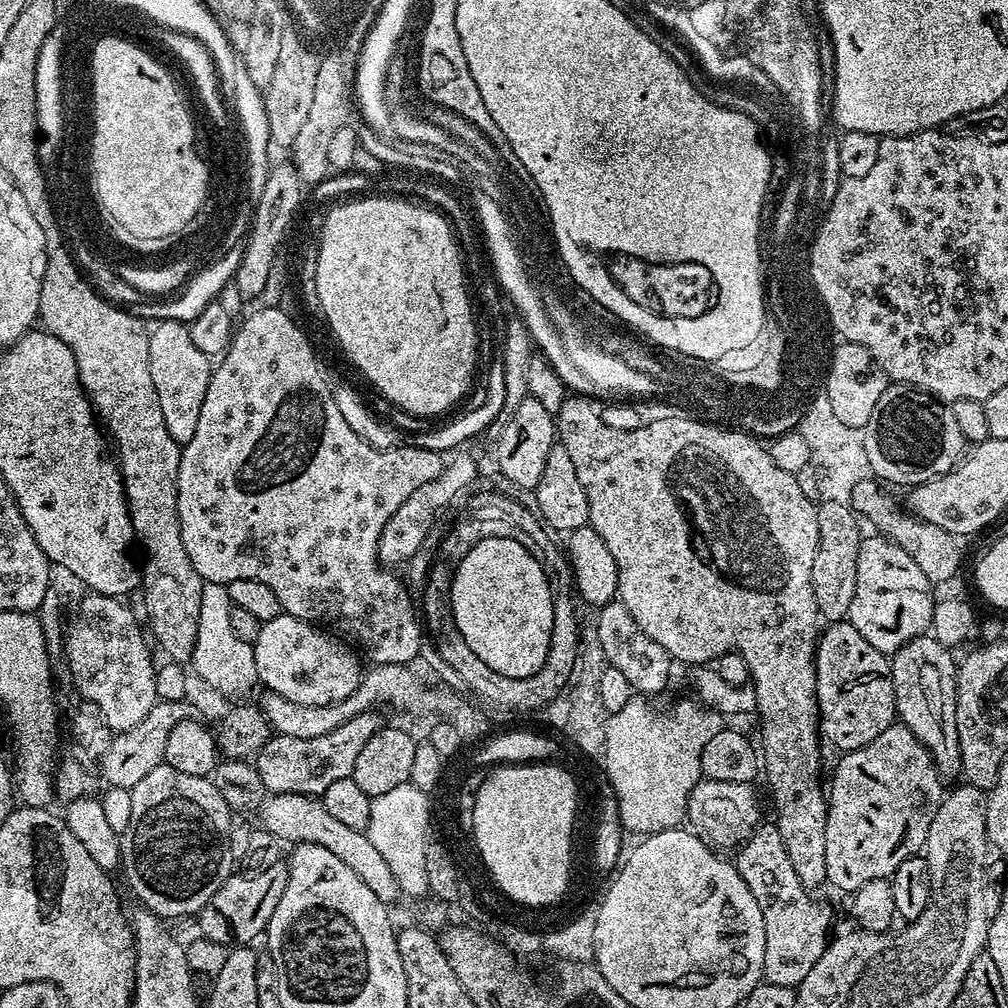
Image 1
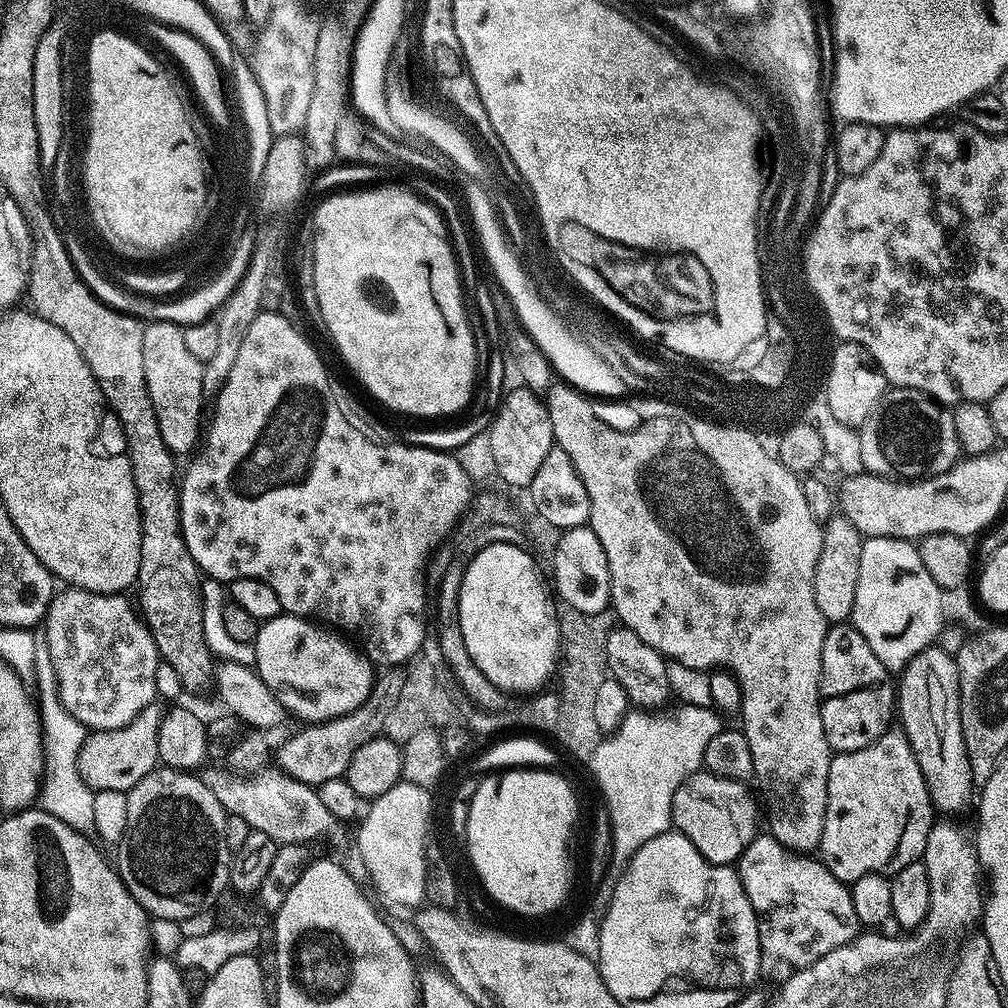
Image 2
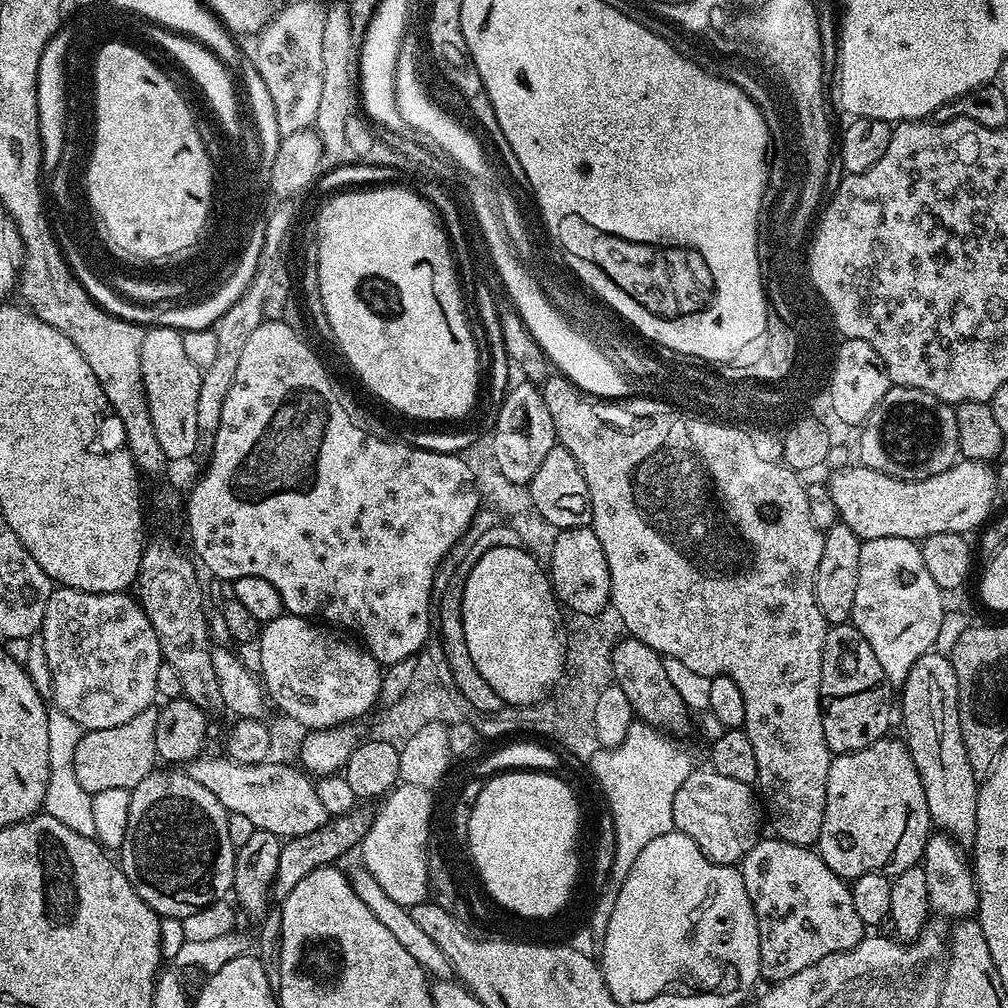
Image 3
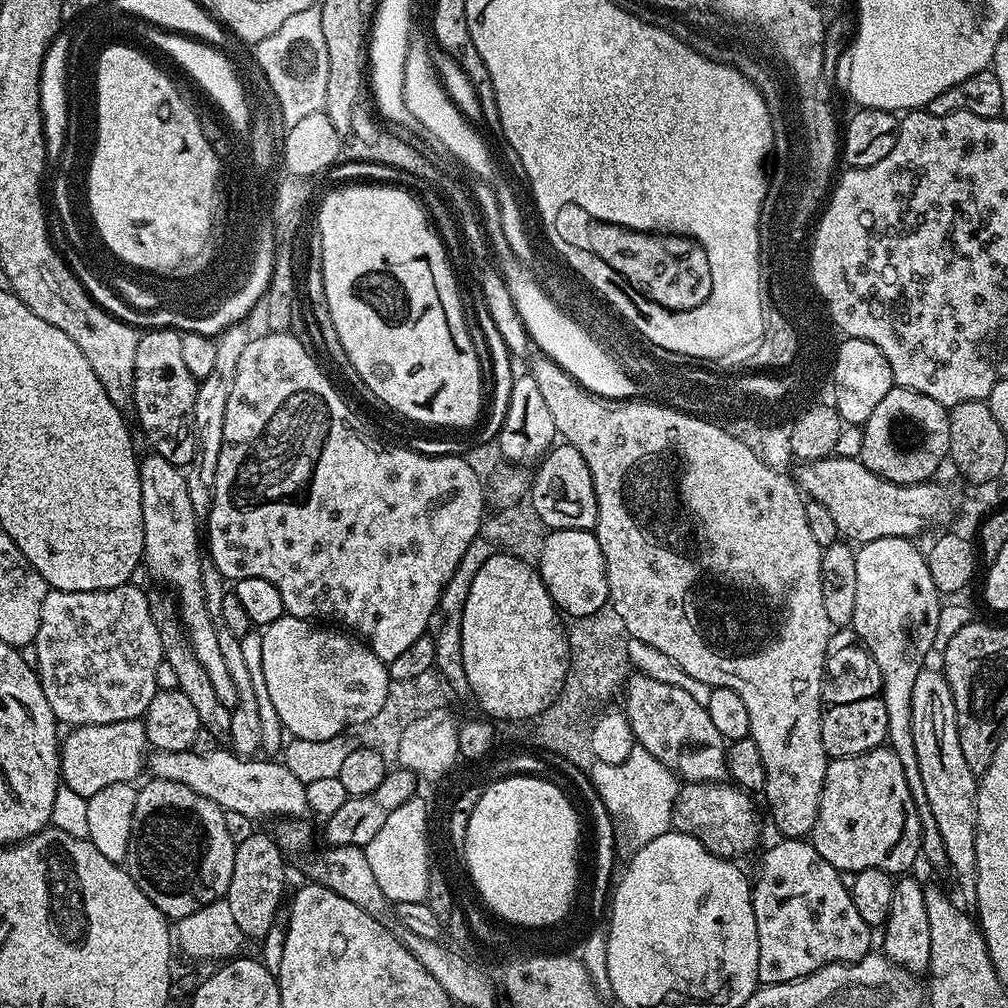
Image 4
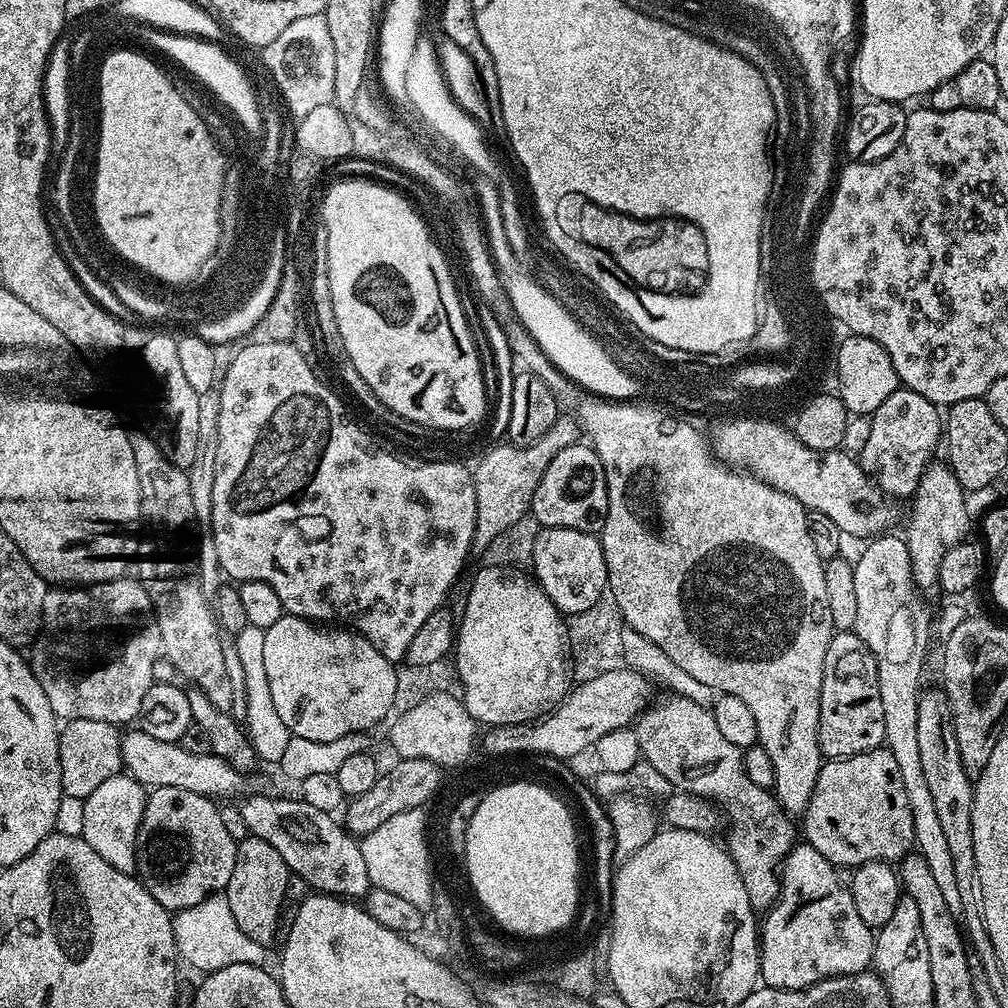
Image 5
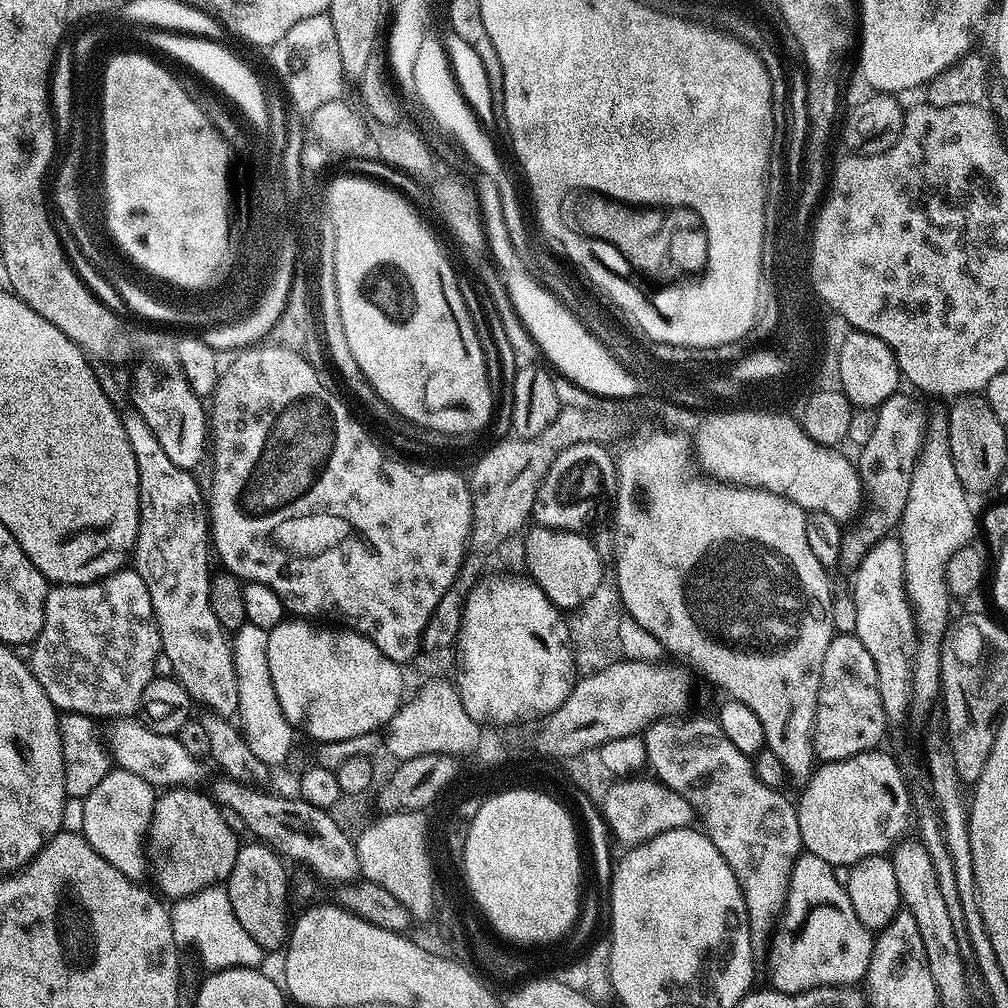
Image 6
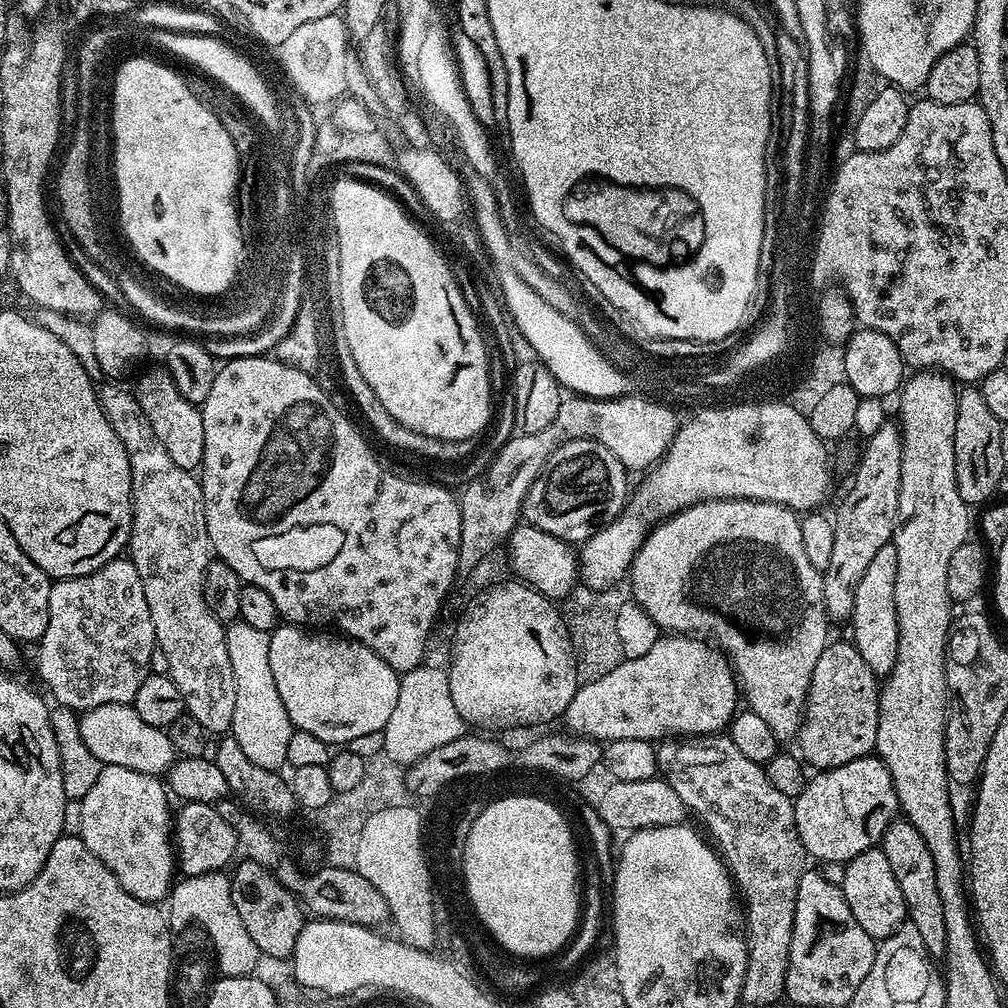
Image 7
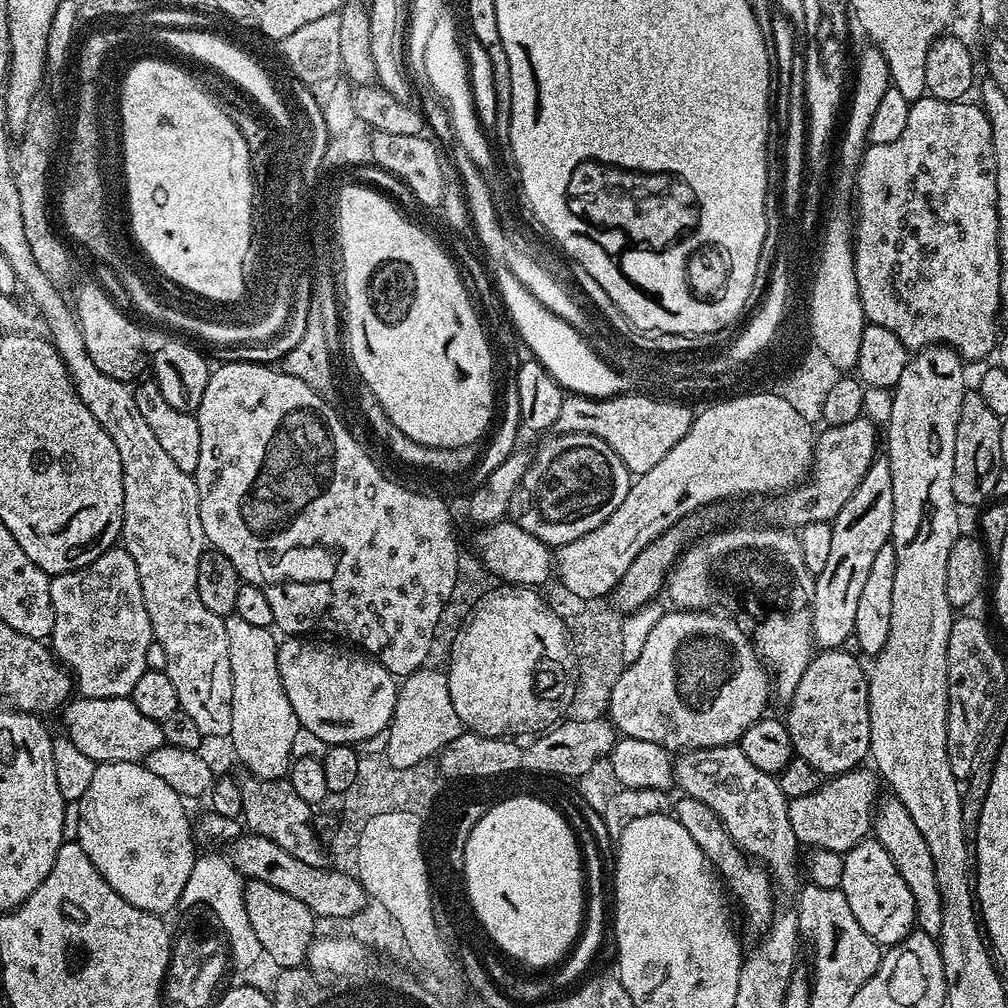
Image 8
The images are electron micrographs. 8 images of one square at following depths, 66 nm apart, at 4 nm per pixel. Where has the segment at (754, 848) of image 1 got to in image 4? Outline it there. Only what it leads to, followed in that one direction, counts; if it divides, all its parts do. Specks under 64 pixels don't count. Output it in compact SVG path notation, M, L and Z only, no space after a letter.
M778 839L764 856L760 873L752 884L754 922L758 930L758 981L765 984L785 984L817 972L827 964L853 964L873 951L873 929L862 922L862 914L852 901L851 891L842 886L840 873L807 839Z

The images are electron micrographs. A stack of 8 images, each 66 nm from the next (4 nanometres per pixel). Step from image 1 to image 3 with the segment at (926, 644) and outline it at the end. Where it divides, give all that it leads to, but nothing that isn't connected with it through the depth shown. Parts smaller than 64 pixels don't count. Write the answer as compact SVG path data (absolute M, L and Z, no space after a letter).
M939 651L927 652L910 670L906 682L902 685L904 697L899 697L898 708L904 711L903 739L912 755L918 778L922 778L922 790L926 790L926 806L933 825L941 833L947 834L960 845L961 849L971 849L976 840L976 794L978 778L966 758L966 746L962 742L962 730L958 718L958 678L954 666L947 655L939 656Z

